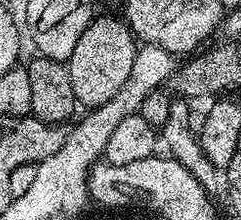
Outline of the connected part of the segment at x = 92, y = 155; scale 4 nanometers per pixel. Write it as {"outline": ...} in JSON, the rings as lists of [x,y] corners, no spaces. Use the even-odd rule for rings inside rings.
{"outline":[[[153,44],[141,45],[135,54],[133,69],[125,85],[109,102],[89,109],[73,129],[67,131],[66,142],[55,154],[39,161],[32,172],[32,179],[38,184],[38,204],[84,204],[84,192],[88,174],[93,165],[103,157],[107,140],[123,119],[137,115],[142,102],[150,93],[163,87],[175,73],[175,55]]]}

